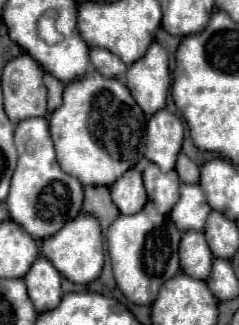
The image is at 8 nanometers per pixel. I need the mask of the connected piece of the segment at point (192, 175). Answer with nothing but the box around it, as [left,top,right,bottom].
[176,152,200,184]

